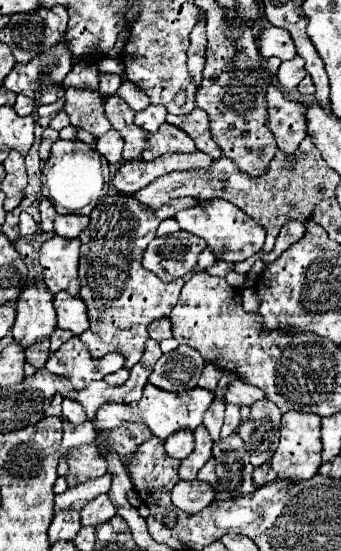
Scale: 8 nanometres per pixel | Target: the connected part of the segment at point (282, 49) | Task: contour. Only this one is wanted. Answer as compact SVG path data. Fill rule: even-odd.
M267 25L261 33L259 33L259 55L269 59L269 57L279 57L283 61L291 59L297 55L295 45L291 35L285 29Z

